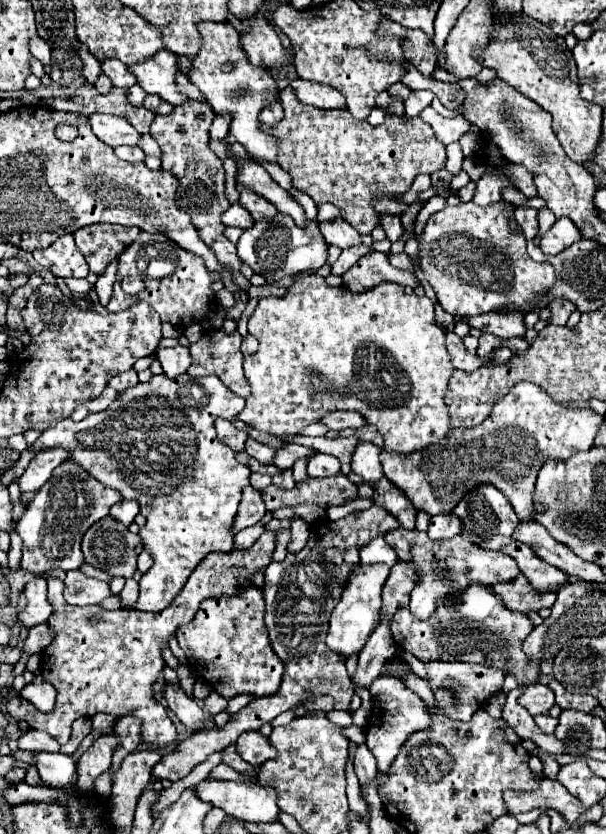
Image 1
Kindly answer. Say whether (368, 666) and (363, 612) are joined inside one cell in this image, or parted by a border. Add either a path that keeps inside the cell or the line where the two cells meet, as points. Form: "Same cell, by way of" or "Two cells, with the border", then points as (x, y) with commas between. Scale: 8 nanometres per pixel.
Two cells, with the border (359, 653), (363, 650), (364, 644), (367, 644), (368, 636), (372, 635), (372, 632), (375, 631), (376, 626), (381, 621)

